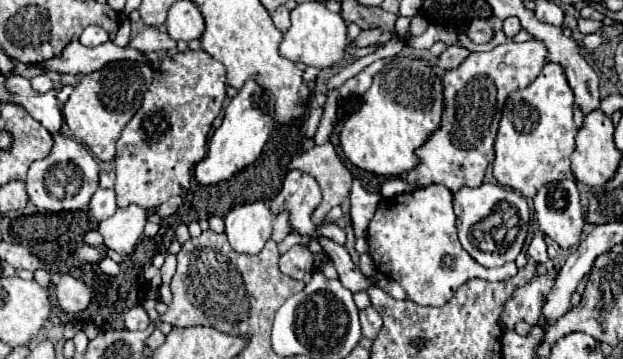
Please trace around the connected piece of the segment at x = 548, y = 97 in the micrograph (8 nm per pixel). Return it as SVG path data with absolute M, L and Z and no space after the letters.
M546 63L534 83L508 97L494 143L496 159L492 163L492 173L500 185L520 191L524 197L534 197L542 185L560 181L572 173L570 155L578 131L572 119L572 105L574 93L558 63Z

